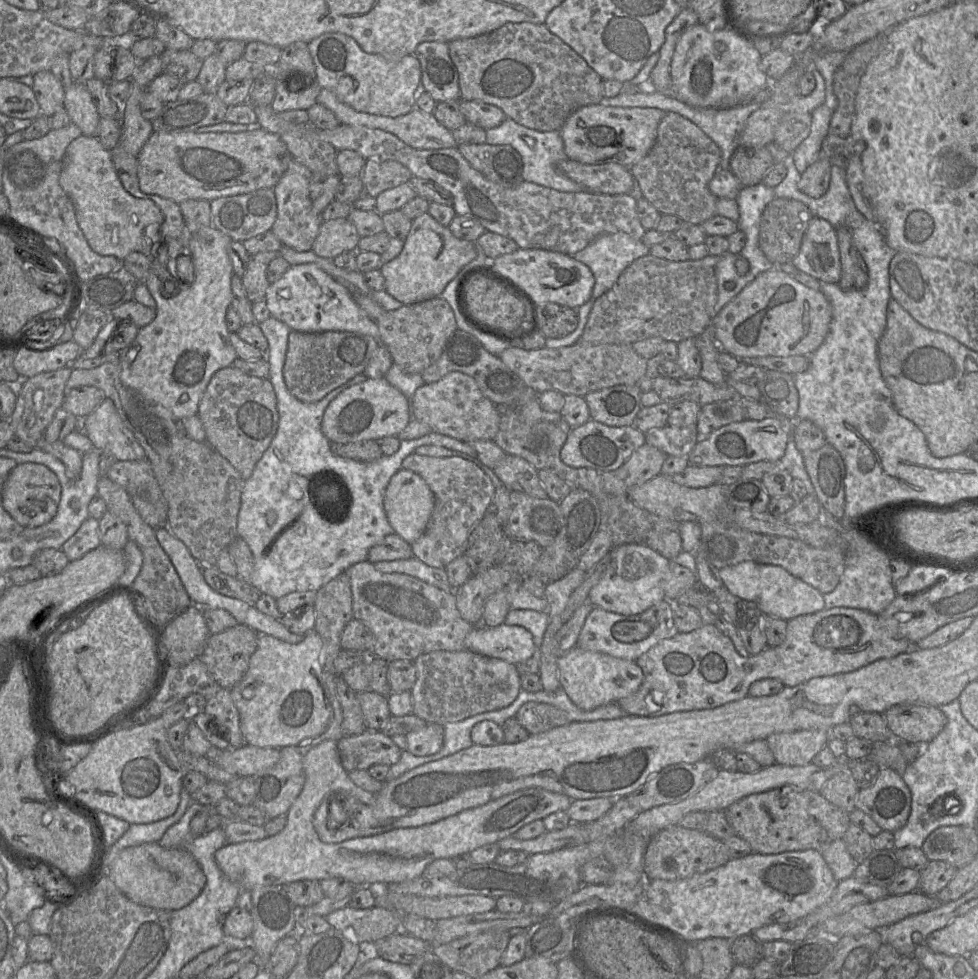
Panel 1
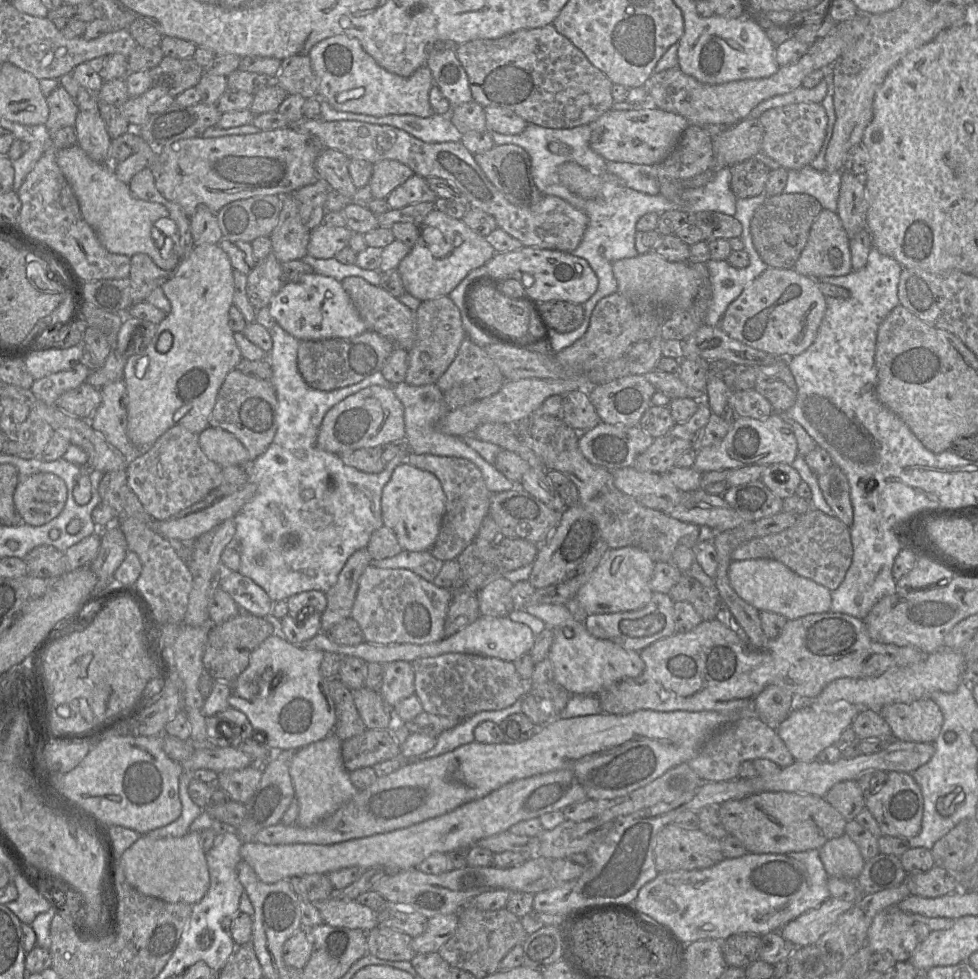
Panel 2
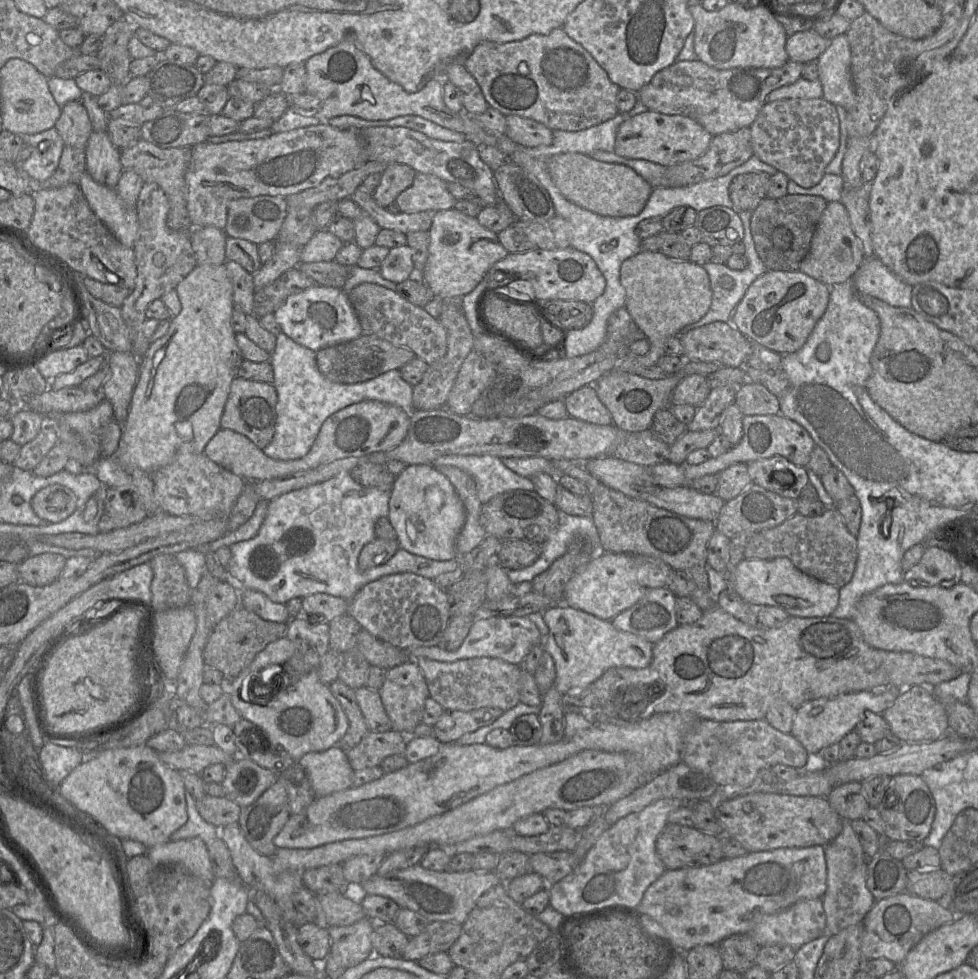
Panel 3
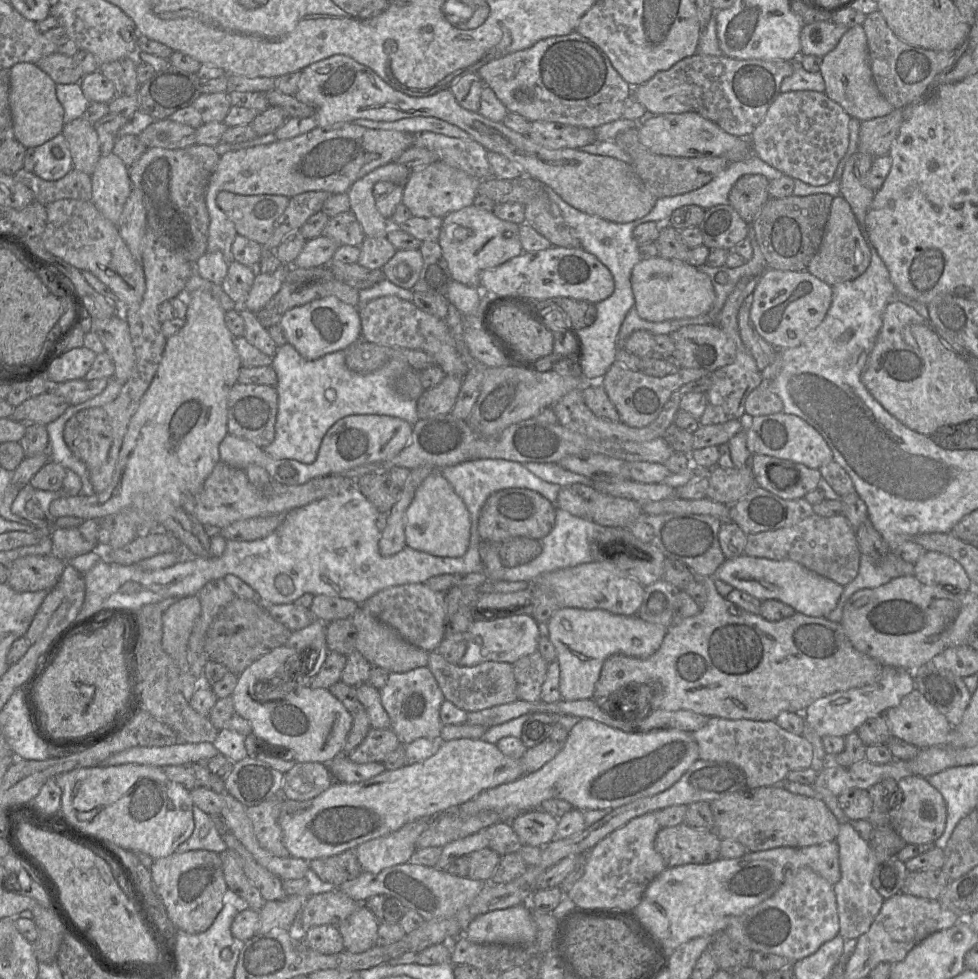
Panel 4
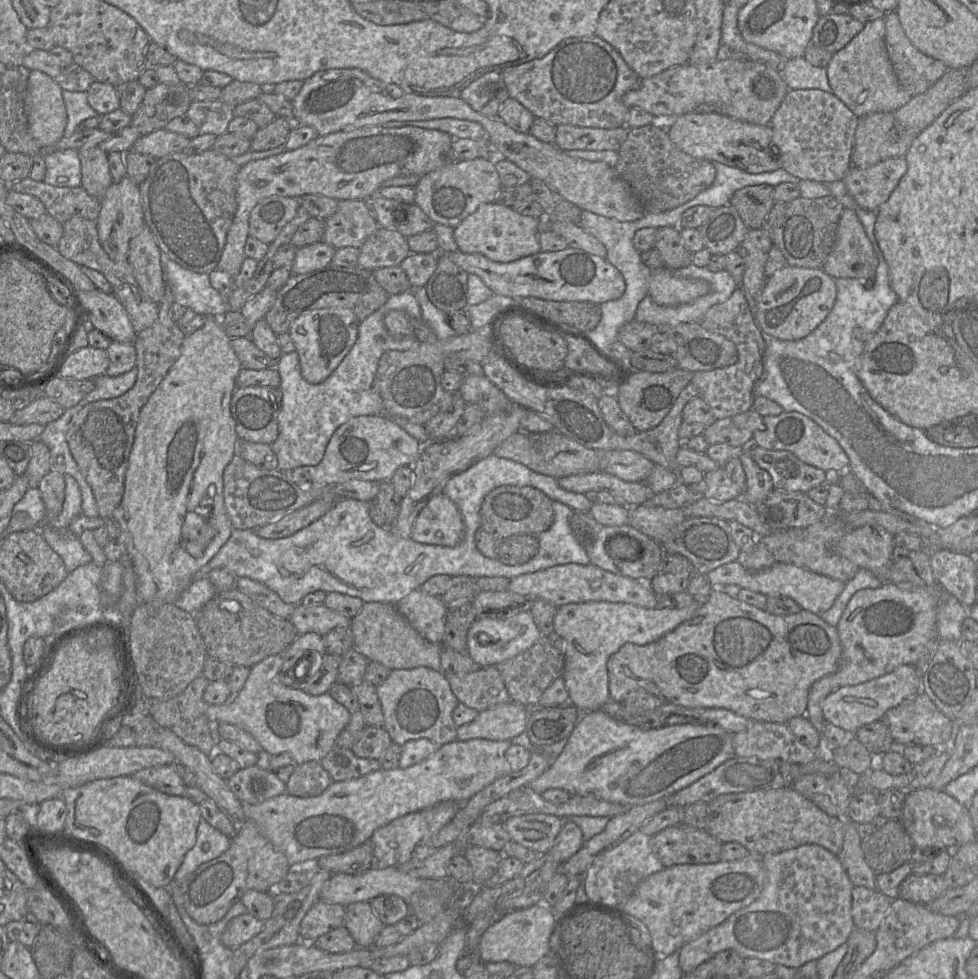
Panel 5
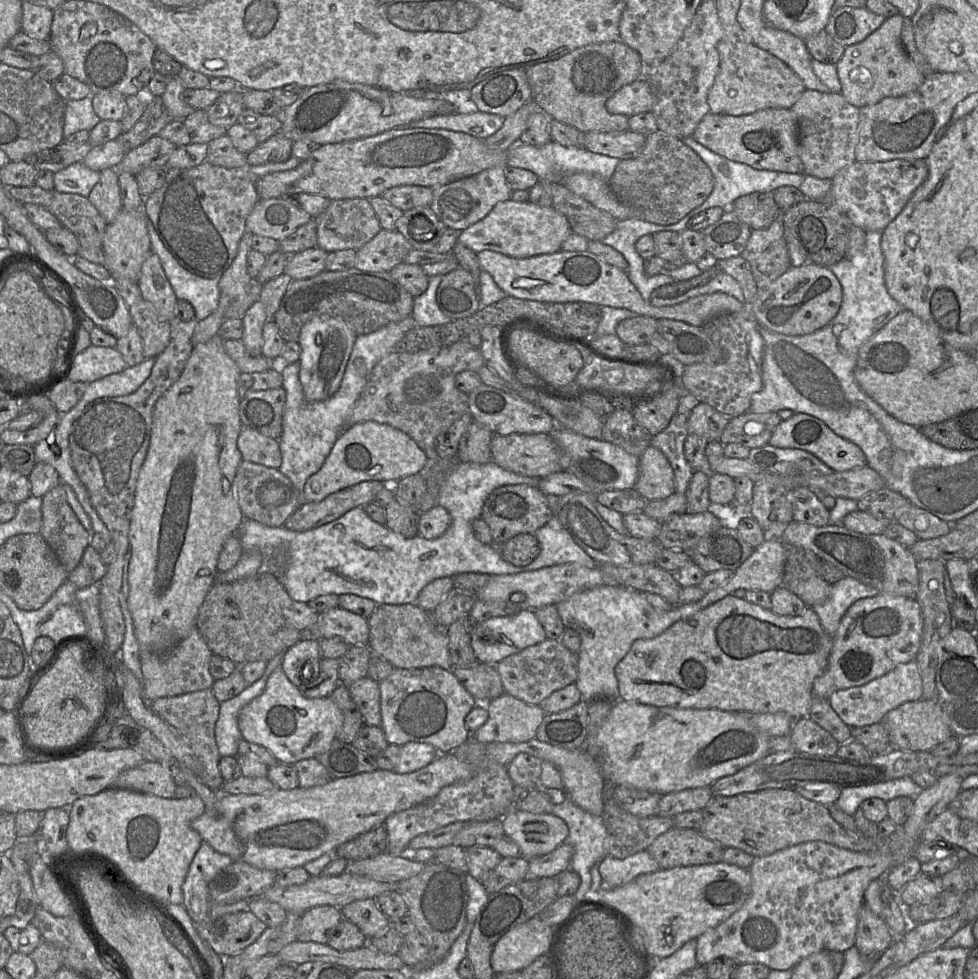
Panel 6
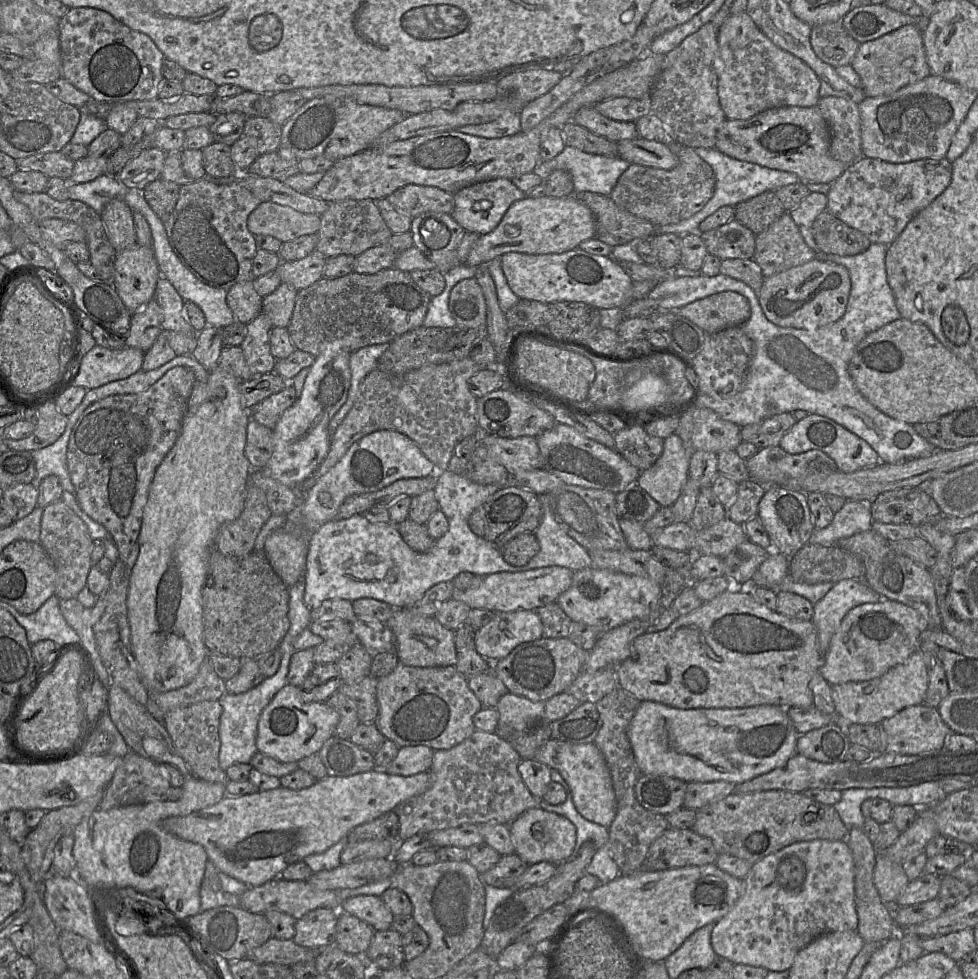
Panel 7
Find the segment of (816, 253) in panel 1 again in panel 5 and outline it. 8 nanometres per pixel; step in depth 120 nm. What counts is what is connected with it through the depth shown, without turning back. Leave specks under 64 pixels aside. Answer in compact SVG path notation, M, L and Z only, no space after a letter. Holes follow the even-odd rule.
M844 208L838 222L836 242L823 271L833 279L872 281L877 265L877 256L856 212Z

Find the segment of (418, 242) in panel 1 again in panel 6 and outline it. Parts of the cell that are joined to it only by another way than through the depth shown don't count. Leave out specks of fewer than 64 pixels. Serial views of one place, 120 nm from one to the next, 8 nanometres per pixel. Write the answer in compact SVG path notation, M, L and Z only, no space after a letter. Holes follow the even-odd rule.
M506 200L498 202L482 220L461 231L459 242L475 253L485 250L497 252L512 258L530 258L553 254L561 250L562 243L572 234L567 218L552 207L539 207L526 202Z

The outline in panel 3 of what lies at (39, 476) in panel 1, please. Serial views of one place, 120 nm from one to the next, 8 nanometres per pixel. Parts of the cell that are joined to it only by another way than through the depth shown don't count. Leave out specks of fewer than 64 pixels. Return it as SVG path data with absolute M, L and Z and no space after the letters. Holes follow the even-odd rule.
M52 484L39 490L31 500L35 514L48 523L58 523L69 517L76 509L77 498L72 490Z

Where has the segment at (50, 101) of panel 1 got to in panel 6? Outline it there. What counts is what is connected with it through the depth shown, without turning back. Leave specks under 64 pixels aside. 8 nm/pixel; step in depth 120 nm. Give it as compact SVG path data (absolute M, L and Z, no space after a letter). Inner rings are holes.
M108 168L99 174L99 181L89 193L88 199L108 224L123 209L118 171L115 168Z

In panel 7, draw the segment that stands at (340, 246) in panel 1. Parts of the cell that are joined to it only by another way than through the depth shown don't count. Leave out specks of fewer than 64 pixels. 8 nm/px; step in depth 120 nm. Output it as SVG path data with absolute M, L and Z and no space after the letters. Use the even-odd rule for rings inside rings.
M314 250L300 260L282 262L276 270L282 283L293 286L299 291L323 277L326 260L327 258L323 254Z

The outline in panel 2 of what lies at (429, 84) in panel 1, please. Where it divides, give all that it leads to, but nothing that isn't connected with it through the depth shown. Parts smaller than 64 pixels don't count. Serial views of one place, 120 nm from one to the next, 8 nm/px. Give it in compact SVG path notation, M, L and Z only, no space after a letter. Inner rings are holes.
M437 48L430 51L426 66L431 71L434 85L440 89L452 107L473 101L467 74L452 48Z

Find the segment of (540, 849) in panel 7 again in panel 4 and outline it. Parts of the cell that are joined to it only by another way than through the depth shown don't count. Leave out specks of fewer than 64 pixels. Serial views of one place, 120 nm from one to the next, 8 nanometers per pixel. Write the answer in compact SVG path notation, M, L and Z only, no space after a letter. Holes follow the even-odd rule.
M536 809L519 814L510 824L522 845L543 847L556 837L558 818Z

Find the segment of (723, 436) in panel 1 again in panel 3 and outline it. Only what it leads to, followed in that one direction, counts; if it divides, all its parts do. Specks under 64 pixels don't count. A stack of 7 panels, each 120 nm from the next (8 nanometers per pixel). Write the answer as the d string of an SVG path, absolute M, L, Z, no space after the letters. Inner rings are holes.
M753 415L744 416L743 436L740 442L732 446L724 454L709 458L707 461L697 465L684 465L684 473L687 483L710 474L718 474L729 466L737 463L747 464L749 462L782 456L797 466L807 467L811 453L816 446L808 431L795 421L778 415Z

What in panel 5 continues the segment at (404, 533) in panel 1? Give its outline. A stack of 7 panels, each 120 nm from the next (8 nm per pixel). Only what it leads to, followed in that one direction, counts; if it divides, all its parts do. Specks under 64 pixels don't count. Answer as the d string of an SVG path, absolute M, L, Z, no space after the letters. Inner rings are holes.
M443 492L434 494L418 514L410 537L419 543L455 547L465 538L457 505Z

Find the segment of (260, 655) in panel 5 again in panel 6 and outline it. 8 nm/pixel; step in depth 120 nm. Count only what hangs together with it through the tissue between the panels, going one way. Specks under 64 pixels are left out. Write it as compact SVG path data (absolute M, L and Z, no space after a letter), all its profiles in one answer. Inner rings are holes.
M251 577L231 583L215 582L206 595L197 615L196 628L213 653L242 666L253 661L270 661L276 655L283 654L303 638L298 630L273 605L269 595L264 591L257 577Z

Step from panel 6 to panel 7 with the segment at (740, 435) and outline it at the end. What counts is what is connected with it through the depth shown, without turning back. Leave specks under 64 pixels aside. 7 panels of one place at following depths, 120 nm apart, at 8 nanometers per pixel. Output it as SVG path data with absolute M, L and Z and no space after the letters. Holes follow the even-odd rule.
M782 413L740 430L742 442L754 444L759 449L779 446L784 434L796 423L790 413Z

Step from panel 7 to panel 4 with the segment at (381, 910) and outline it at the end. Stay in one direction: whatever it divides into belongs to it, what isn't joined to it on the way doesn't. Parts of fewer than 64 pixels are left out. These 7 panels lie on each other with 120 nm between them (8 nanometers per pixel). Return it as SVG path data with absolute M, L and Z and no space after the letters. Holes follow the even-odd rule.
M364 905L359 907L340 925L338 929L344 942L344 951L358 954L376 945L380 922Z

